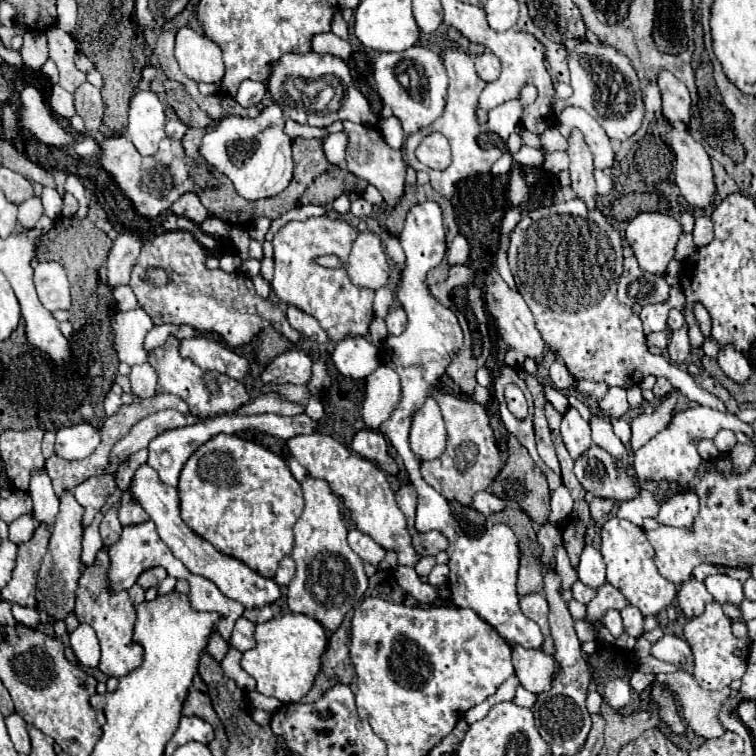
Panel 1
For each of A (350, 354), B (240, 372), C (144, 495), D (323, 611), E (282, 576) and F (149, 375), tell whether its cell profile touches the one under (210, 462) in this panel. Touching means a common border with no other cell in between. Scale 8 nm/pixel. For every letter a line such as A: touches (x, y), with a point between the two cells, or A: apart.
A: apart
B: apart
C: touches (212, 544)
D: touches (298, 517)
E: touches (279, 562)
F: apart

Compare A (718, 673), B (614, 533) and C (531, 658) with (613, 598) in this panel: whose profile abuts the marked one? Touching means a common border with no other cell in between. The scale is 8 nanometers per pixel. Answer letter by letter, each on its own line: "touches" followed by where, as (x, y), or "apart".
A: apart
B: touches (619, 590)
C: apart

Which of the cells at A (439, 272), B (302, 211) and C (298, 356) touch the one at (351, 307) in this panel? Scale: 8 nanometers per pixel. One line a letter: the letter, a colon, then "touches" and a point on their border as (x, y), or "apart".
A: apart
B: touches (296, 220)
C: apart

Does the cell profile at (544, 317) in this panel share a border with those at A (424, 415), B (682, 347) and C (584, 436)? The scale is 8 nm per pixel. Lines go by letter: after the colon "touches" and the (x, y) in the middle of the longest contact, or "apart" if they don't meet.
A: apart
B: touches (671, 360)
C: apart

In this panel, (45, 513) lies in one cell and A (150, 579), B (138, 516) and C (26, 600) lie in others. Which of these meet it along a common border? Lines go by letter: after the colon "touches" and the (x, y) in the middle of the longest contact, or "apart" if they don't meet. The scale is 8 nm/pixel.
A: apart
B: apart
C: touches (45, 525)

